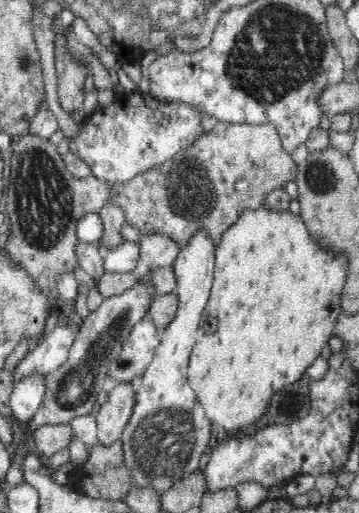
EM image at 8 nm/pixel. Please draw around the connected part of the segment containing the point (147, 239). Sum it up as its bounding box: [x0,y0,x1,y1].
[135,234,179,284]

